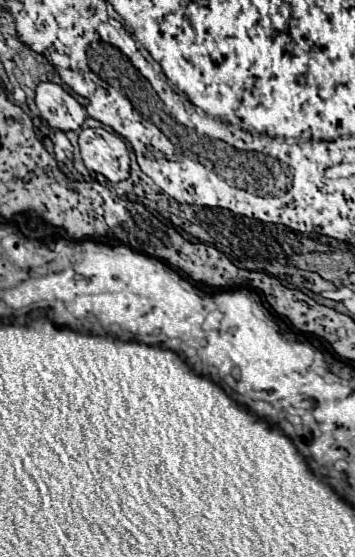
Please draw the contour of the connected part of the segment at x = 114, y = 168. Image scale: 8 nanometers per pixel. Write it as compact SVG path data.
M102 127L82 129L78 145L82 161L90 171L104 175L112 183L130 177L130 155L118 135Z

